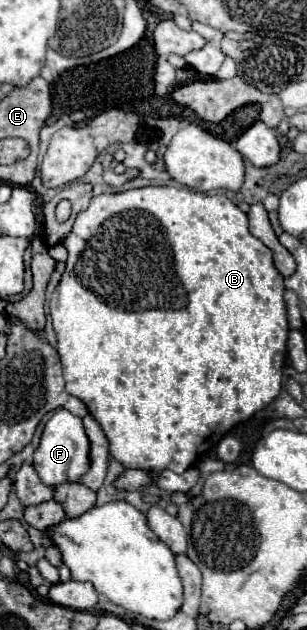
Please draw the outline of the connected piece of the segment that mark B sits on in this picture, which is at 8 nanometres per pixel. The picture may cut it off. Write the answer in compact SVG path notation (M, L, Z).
M143 187L123 193L97 195L91 205L77 215L73 231L63 245L69 251L69 259L51 301L51 317L57 333L57 351L63 363L65 391L87 405L89 413L107 435L109 453L123 467L143 467L145 471L151 471L153 477L163 469L183 473L207 451L217 447L229 429L251 419L279 395L289 335L283 301L285 285L281 273L273 265L271 249L249 233L247 215L231 199L219 193L207 195L187 187Z

